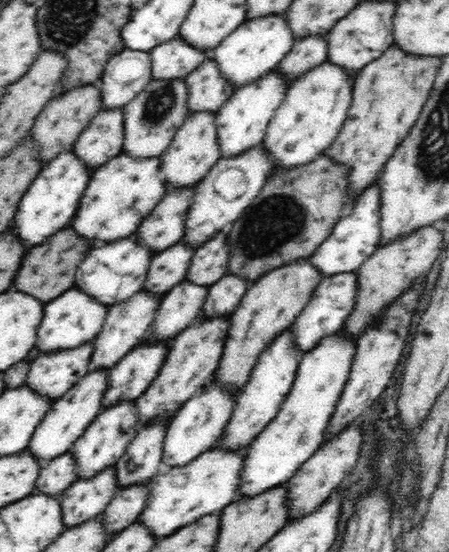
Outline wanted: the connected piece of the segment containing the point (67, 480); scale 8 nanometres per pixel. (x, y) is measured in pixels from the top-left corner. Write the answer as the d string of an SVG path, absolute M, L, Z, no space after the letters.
M70 450L46 463L38 474L36 492L59 497L65 489L79 479L73 455L75 453Z

